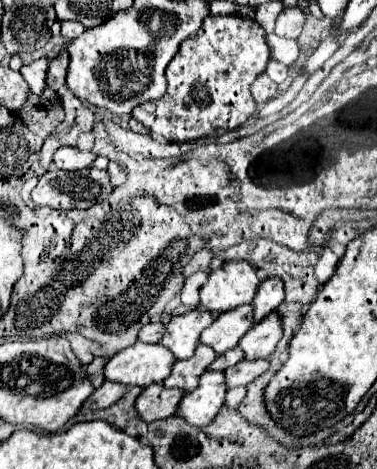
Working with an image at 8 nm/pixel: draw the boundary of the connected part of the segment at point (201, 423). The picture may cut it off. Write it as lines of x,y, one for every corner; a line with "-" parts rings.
205,371
199,387
181,399
179,415
195,427
205,427
225,407
225,393
225,375
221,371

